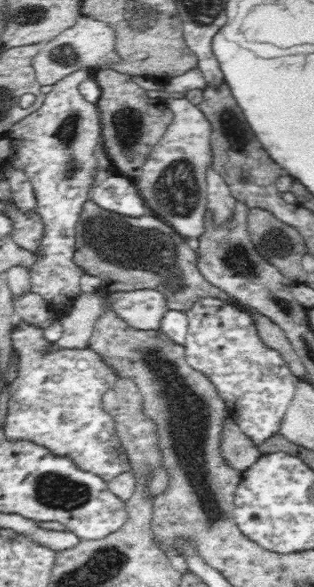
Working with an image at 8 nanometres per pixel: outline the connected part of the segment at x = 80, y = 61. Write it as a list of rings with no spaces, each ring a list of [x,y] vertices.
[[[81,17],[73,27],[59,33],[55,39],[41,43],[39,53],[33,57],[33,69],[37,75],[37,83],[55,85],[59,79],[71,75],[77,69],[103,69],[105,61],[119,61],[115,55],[115,39],[117,33],[109,23],[97,21],[93,17]]]

